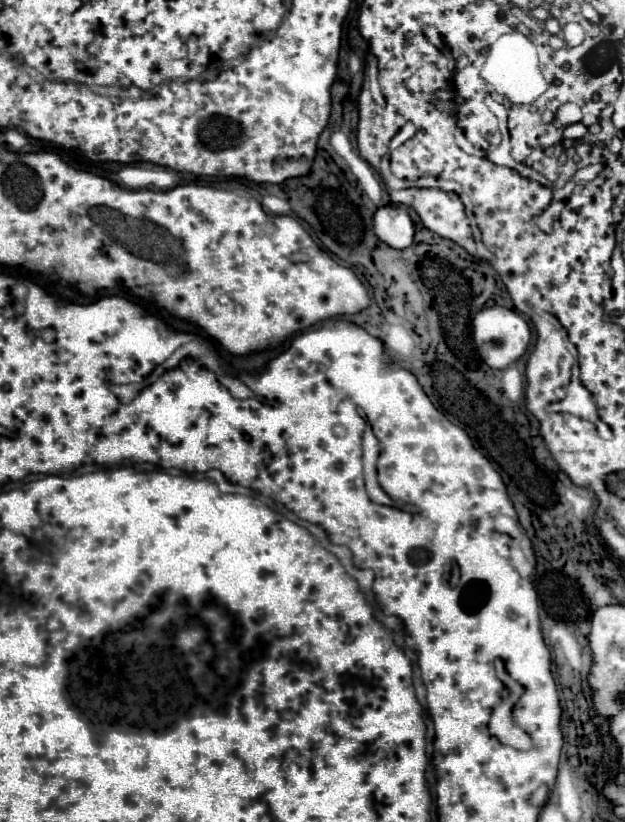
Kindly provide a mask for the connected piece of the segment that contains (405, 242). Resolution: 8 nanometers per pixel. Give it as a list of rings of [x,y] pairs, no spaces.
[[[388,204],[388,206],[382,206],[376,210],[374,232],[384,244],[388,244],[396,250],[408,248],[414,240],[414,224],[412,224],[408,212],[394,204]]]

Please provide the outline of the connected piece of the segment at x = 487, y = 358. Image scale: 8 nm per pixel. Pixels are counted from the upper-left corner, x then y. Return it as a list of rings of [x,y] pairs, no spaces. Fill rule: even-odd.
[[[500,306],[484,308],[482,312],[478,312],[478,316],[474,316],[472,326],[474,326],[474,342],[478,348],[478,354],[490,368],[504,370],[504,368],[512,366],[516,360],[522,358],[522,354],[528,348],[530,328],[528,328],[526,320],[522,316],[518,316],[514,310],[500,308]]]

